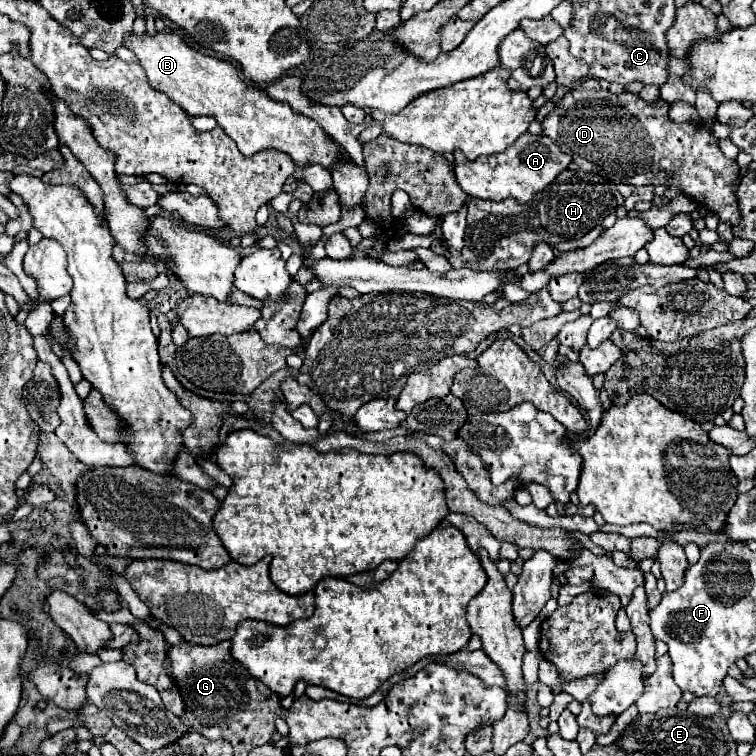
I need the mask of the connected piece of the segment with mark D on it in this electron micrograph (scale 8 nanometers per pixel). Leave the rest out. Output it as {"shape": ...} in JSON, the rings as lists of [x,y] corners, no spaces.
{"shape":[[[582,80],[574,90],[566,92],[566,96],[556,104],[556,108],[544,118],[542,122],[544,132],[552,142],[560,146],[564,154],[572,156],[568,168],[584,170],[584,172],[598,172],[600,176],[612,180],[614,184],[630,184],[630,186],[674,186],[680,192],[694,198],[700,206],[716,214],[722,222],[730,222],[732,226],[740,222],[740,210],[736,196],[732,194],[734,180],[740,172],[738,164],[726,158],[720,148],[718,140],[708,132],[704,124],[676,124],[668,118],[668,104],[660,102],[644,102],[638,94],[622,92],[612,94],[604,90],[596,80]]]}

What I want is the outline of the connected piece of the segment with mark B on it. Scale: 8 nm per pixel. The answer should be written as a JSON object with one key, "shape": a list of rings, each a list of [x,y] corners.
{"shape":[[[148,32],[130,34],[124,46],[136,54],[154,90],[164,92],[190,116],[214,116],[244,156],[276,148],[290,154],[298,166],[320,164],[328,170],[332,170],[334,160],[340,156],[340,146],[328,140],[314,120],[294,112],[288,102],[268,98],[266,92],[244,82],[230,62],[196,52],[176,32],[156,32],[154,36]]]}

